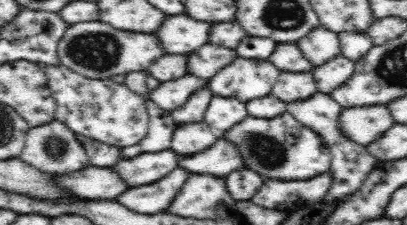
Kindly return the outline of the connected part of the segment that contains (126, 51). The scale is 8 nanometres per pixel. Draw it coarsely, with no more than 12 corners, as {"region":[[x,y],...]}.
{"region":[[98,21],[69,26],[61,64],[89,79],[144,71],[155,34]]}

